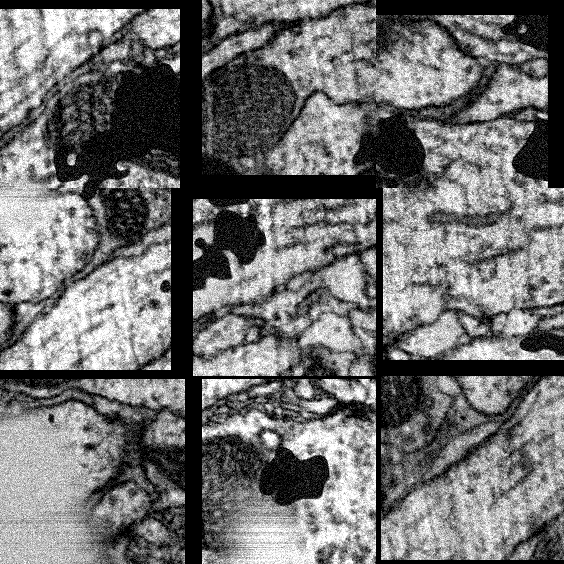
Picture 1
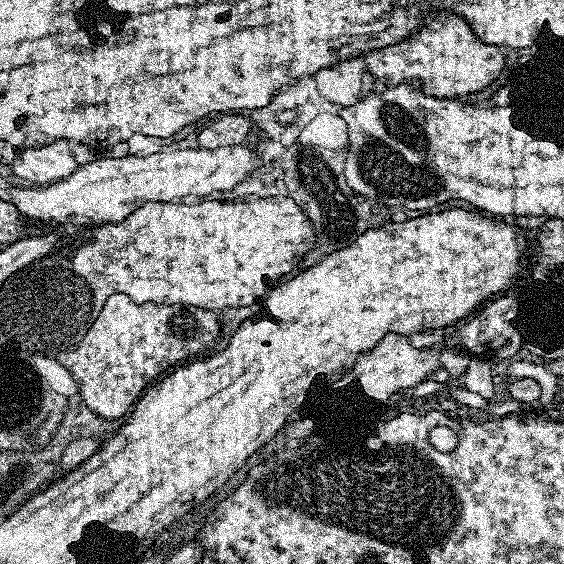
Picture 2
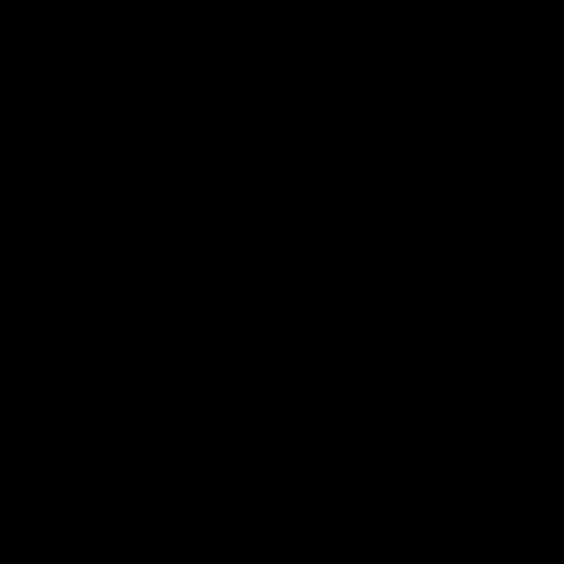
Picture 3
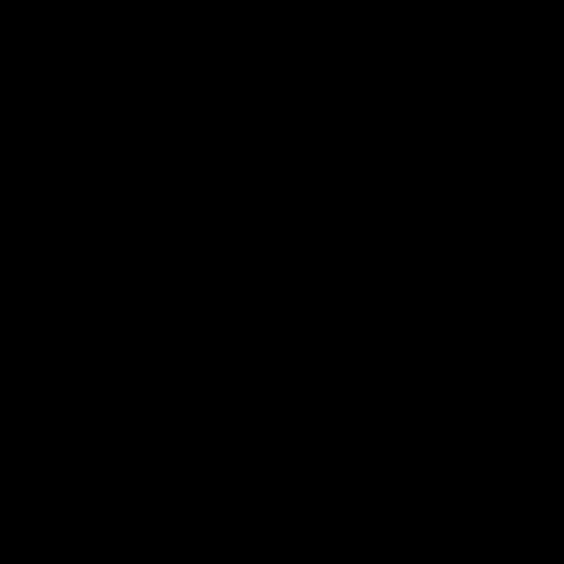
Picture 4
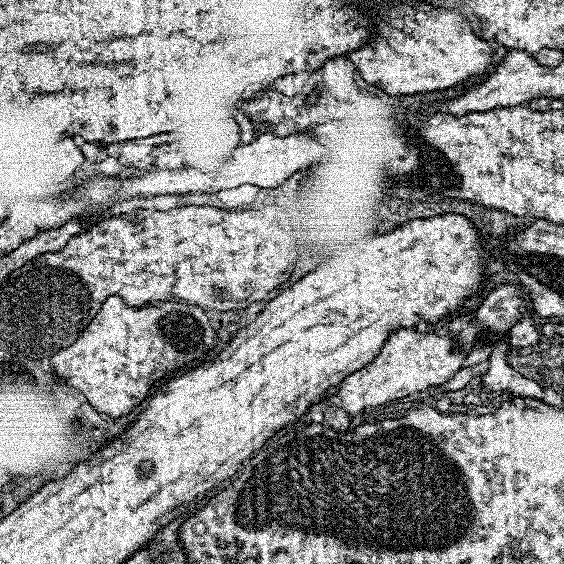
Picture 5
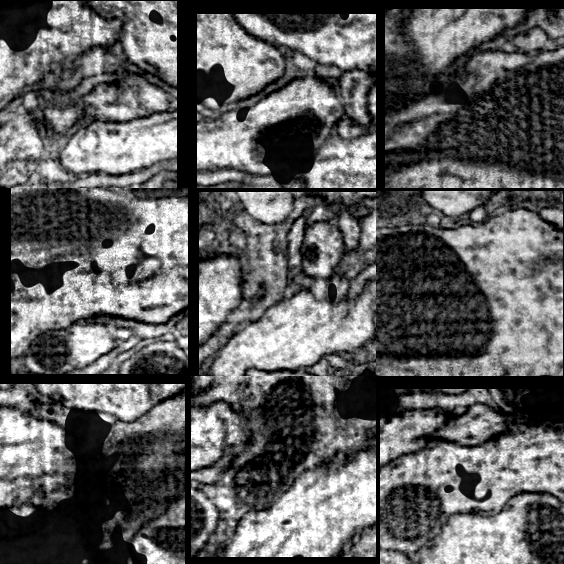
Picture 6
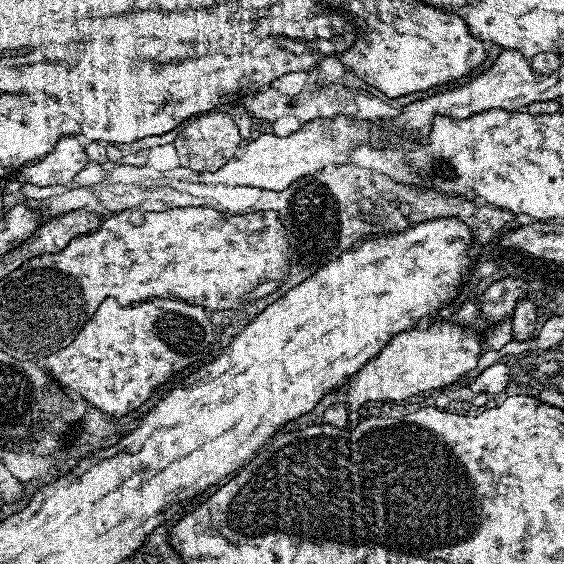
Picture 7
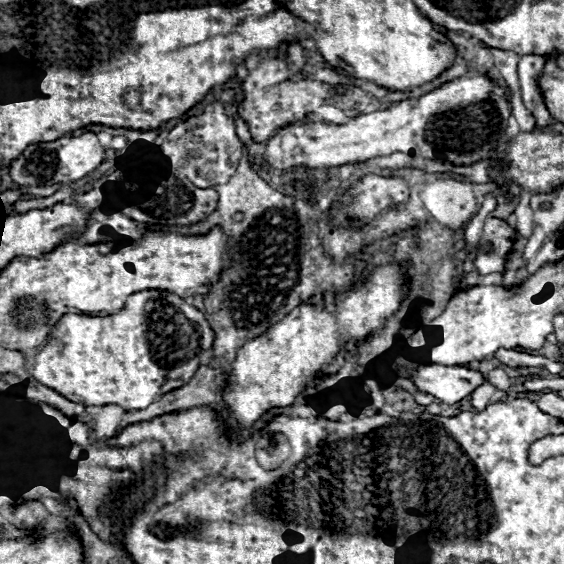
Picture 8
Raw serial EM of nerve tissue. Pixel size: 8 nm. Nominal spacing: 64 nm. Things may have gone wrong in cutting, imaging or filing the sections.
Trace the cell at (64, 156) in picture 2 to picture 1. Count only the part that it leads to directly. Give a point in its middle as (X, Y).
(431, 340)

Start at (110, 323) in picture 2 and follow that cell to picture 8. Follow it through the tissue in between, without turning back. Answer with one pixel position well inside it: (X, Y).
(155, 345)

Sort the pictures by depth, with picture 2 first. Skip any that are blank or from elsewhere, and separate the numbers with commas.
2, 1, 5, 7, 6, 8

